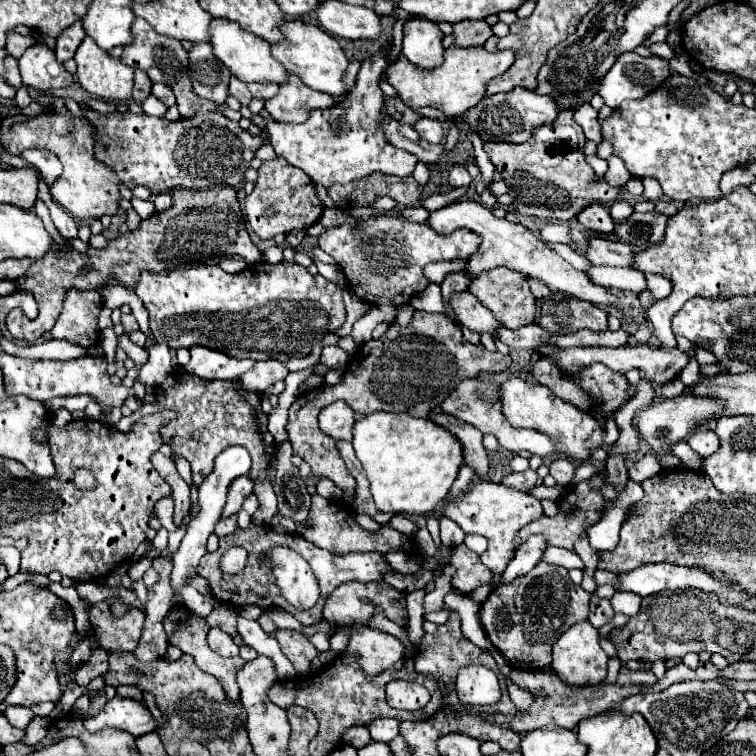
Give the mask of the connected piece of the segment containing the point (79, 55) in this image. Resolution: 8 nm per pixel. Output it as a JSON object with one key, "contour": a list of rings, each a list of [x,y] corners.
{"contour":[[[89,36],[77,48],[75,62],[77,82],[89,94],[109,100],[131,100],[135,68],[111,58]]]}

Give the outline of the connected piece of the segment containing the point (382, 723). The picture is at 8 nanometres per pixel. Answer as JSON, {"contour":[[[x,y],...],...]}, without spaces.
{"contour":[[[377,718],[369,724],[369,732],[375,742],[391,742],[399,734],[399,722],[393,718]]]}

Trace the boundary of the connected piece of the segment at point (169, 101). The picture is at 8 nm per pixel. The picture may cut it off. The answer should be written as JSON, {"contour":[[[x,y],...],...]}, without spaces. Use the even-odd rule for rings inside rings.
{"contour":[[[153,84],[153,96],[159,98],[167,108],[171,108],[175,104],[175,94],[165,84]]]}

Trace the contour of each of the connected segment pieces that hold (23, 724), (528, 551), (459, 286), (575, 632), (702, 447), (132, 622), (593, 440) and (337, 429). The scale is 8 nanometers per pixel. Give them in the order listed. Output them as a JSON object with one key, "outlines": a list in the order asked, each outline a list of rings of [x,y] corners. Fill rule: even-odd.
{"outlines":[[[[7,706],[3,716],[17,728],[27,728],[29,720],[35,716],[27,706]]],[[[531,536],[525,544],[521,544],[515,550],[515,558],[509,562],[507,570],[503,572],[503,578],[499,580],[499,586],[505,586],[507,582],[513,582],[513,578],[519,578],[523,574],[527,574],[539,560],[541,560],[541,552],[545,550],[545,540],[541,536]]],[[[457,272],[457,274],[447,274],[445,280],[441,282],[441,288],[443,288],[443,304],[445,304],[445,312],[449,314],[451,320],[455,320],[455,314],[451,314],[451,294],[457,294],[457,292],[463,292],[469,288],[469,282],[471,278],[465,274],[465,272]]],[[[577,622],[575,626],[571,626],[571,630],[567,630],[559,642],[555,642],[553,646],[553,664],[551,668],[567,682],[567,684],[575,684],[575,686],[595,686],[601,684],[607,676],[607,654],[601,648],[601,636],[599,630],[589,622]]],[[[701,428],[701,430],[697,430],[695,434],[691,434],[689,438],[687,438],[687,444],[699,454],[699,456],[711,456],[711,454],[715,454],[715,450],[719,448],[719,438],[717,438],[717,434],[713,432],[713,430],[705,430],[705,428]]],[[[105,602],[93,604],[89,610],[93,628],[99,636],[99,646],[107,652],[133,652],[141,638],[141,628],[145,614],[141,608],[129,608],[129,612],[115,620],[109,614],[109,606]]],[[[519,376],[507,378],[501,386],[501,408],[503,416],[517,428],[533,428],[539,432],[545,432],[557,442],[557,450],[571,456],[573,460],[587,460],[589,450],[603,446],[603,428],[595,416],[589,412],[577,410],[577,406],[571,406],[547,390],[547,386],[539,382],[529,382]]],[[[333,402],[331,406],[325,406],[319,414],[319,428],[331,438],[351,440],[353,424],[355,424],[355,412],[345,402]]]]}

